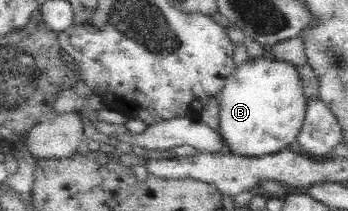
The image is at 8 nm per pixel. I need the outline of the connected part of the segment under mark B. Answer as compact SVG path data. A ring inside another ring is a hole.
M266 50L258 59L250 58L246 63L235 66L216 97L219 102L219 127L216 130L222 136L224 154L262 157L280 152L297 140L306 113L306 96L300 86L298 70L293 63L276 59Z

